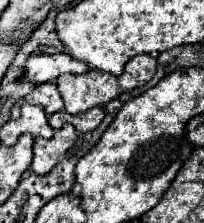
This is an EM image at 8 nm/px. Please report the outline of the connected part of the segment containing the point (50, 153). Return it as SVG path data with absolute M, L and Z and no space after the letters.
M64 125L58 133L54 133L52 139L36 137L34 139L34 161L32 171L38 175L46 175L52 171L52 167L66 155L66 151L76 141L76 129L72 125Z

